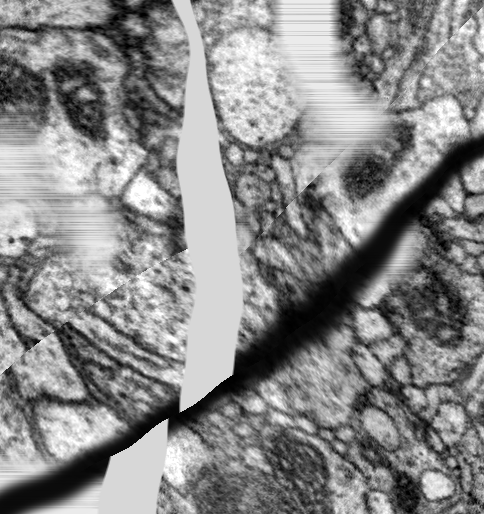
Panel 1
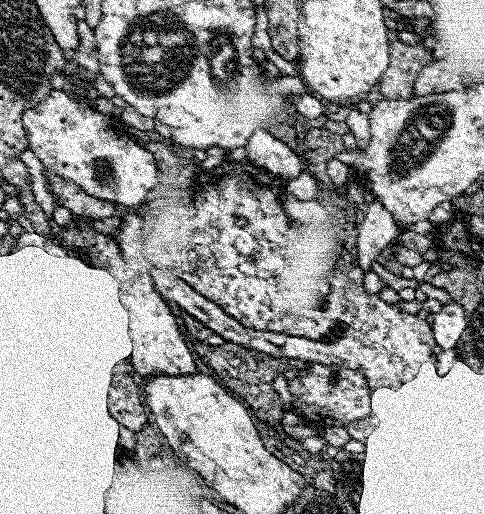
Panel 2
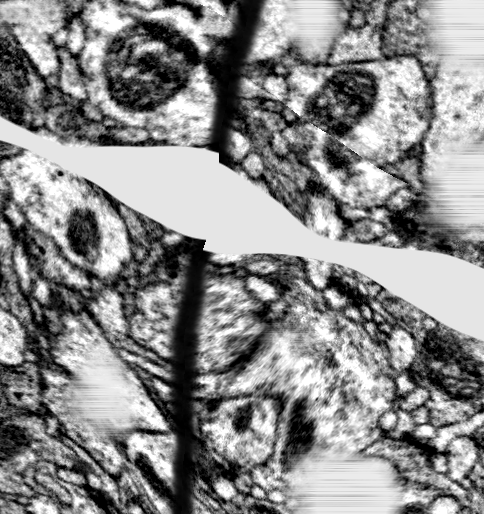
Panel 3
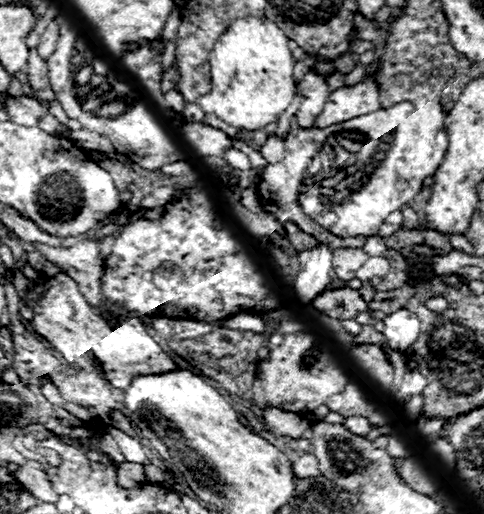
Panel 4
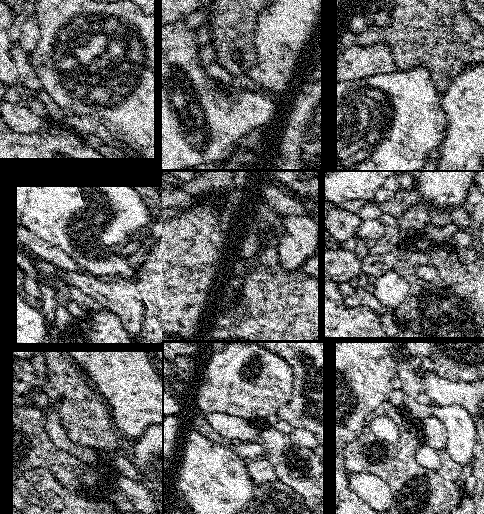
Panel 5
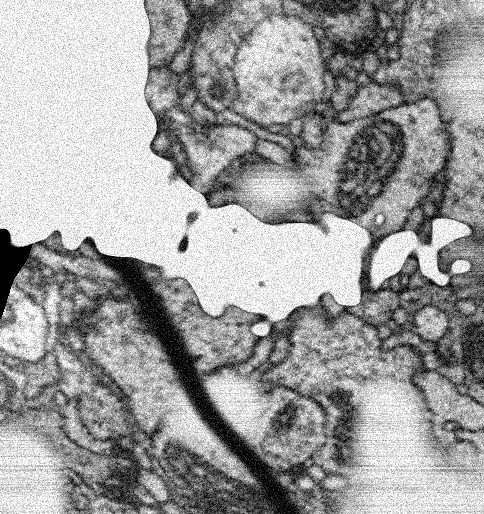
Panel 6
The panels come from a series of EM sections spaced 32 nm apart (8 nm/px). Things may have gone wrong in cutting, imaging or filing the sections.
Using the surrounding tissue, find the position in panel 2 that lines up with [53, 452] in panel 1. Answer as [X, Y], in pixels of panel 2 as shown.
[154, 409]

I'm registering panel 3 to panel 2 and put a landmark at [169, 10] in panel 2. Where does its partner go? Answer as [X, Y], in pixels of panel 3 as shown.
[159, 21]

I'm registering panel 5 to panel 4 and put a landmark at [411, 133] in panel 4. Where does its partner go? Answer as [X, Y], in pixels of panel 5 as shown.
[410, 109]

